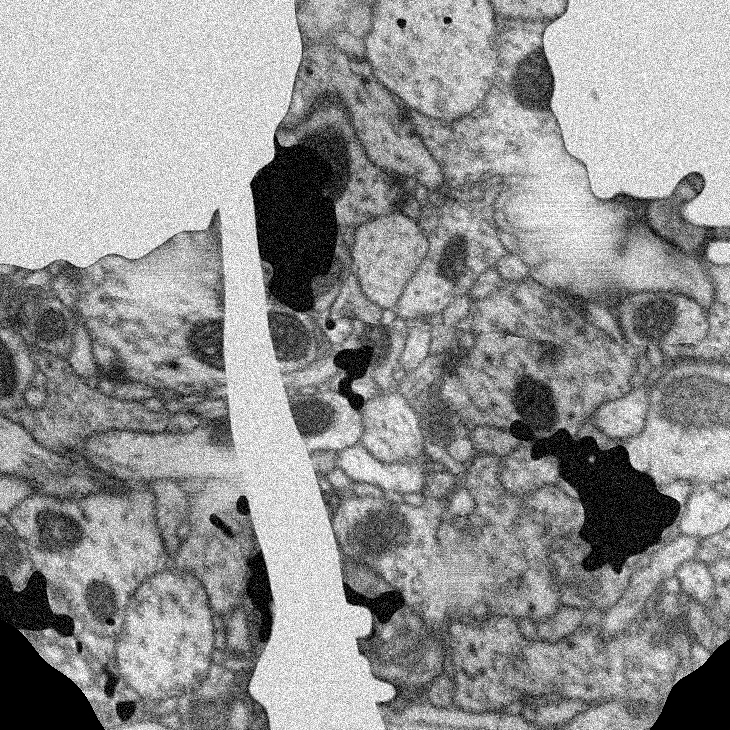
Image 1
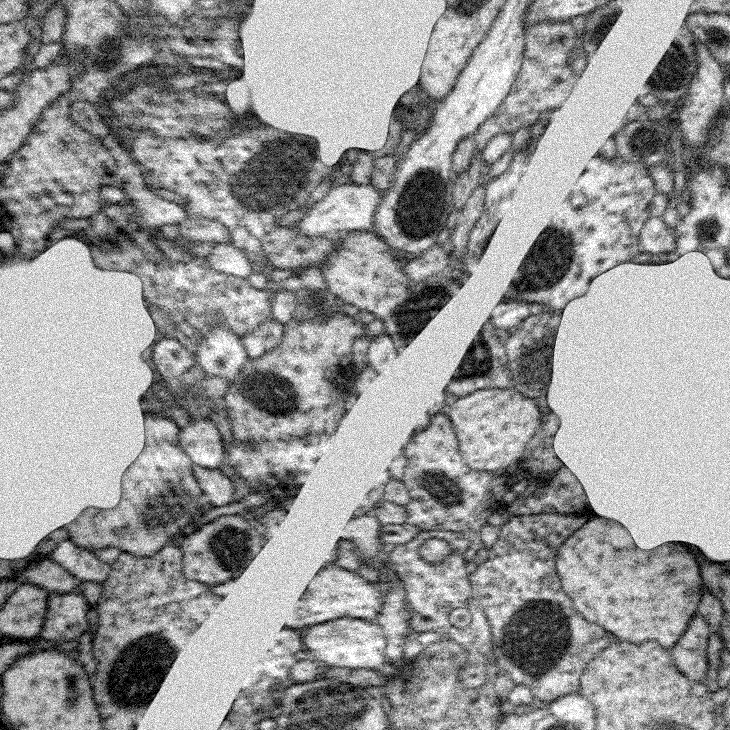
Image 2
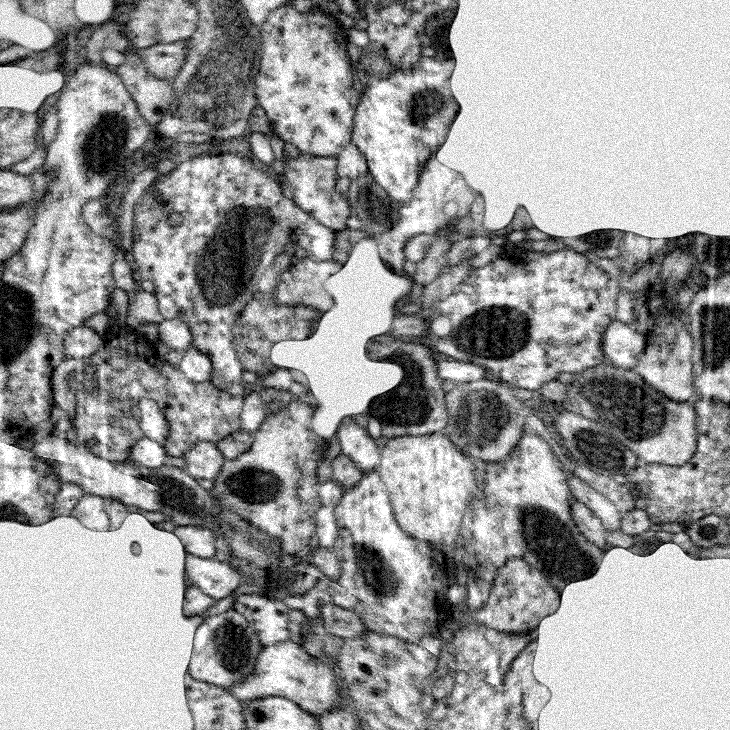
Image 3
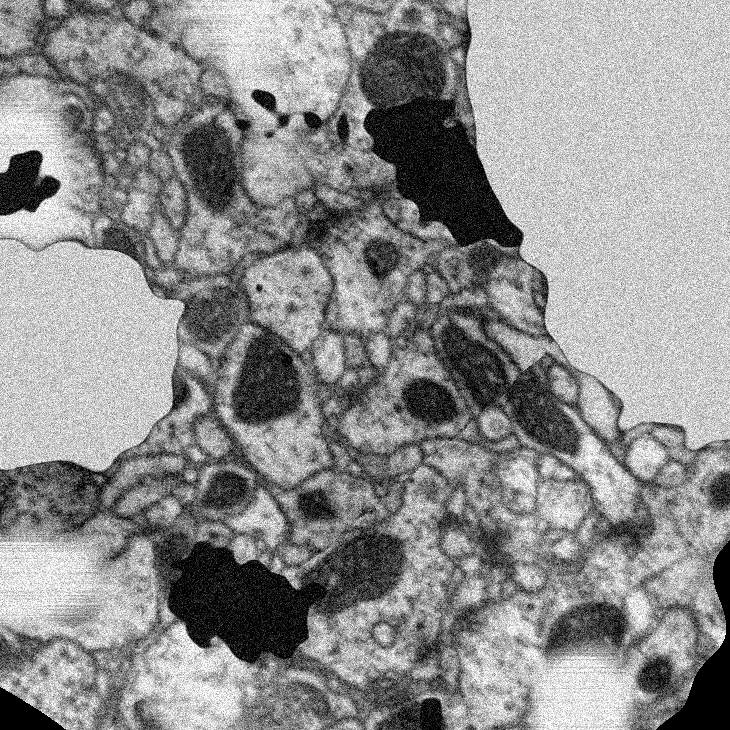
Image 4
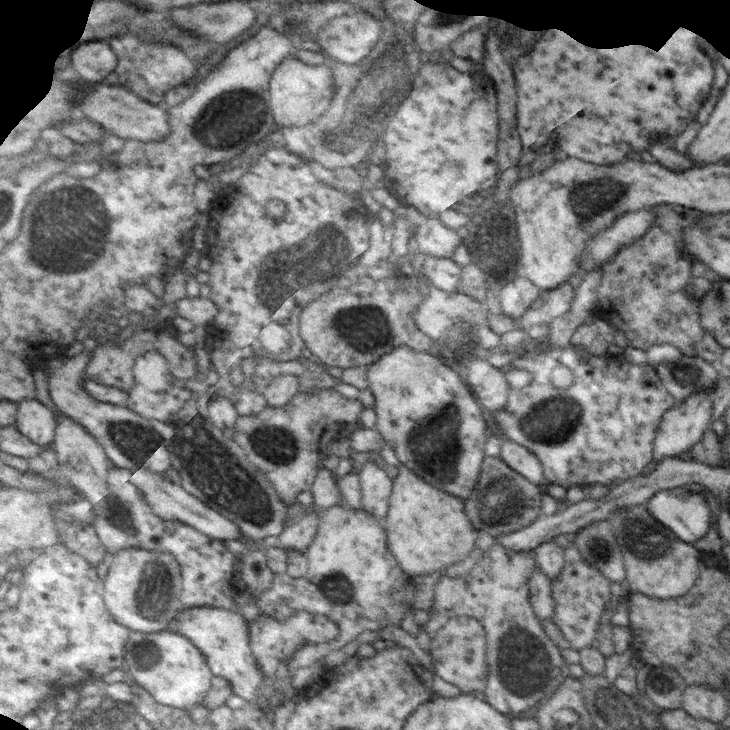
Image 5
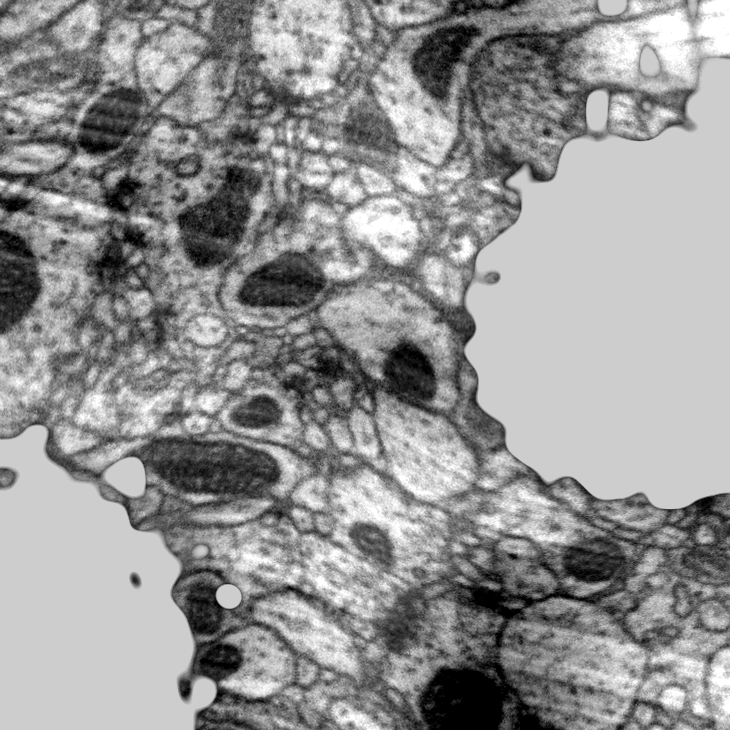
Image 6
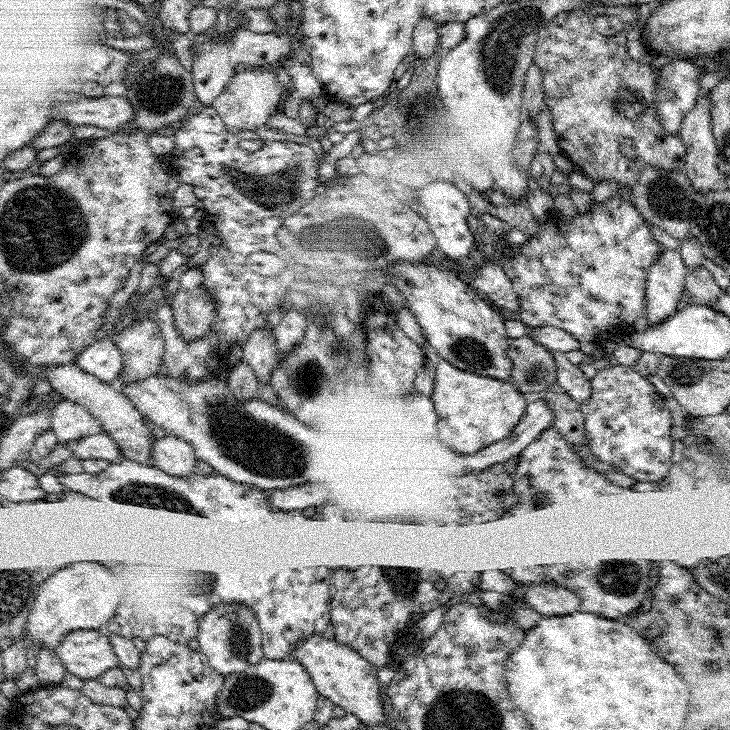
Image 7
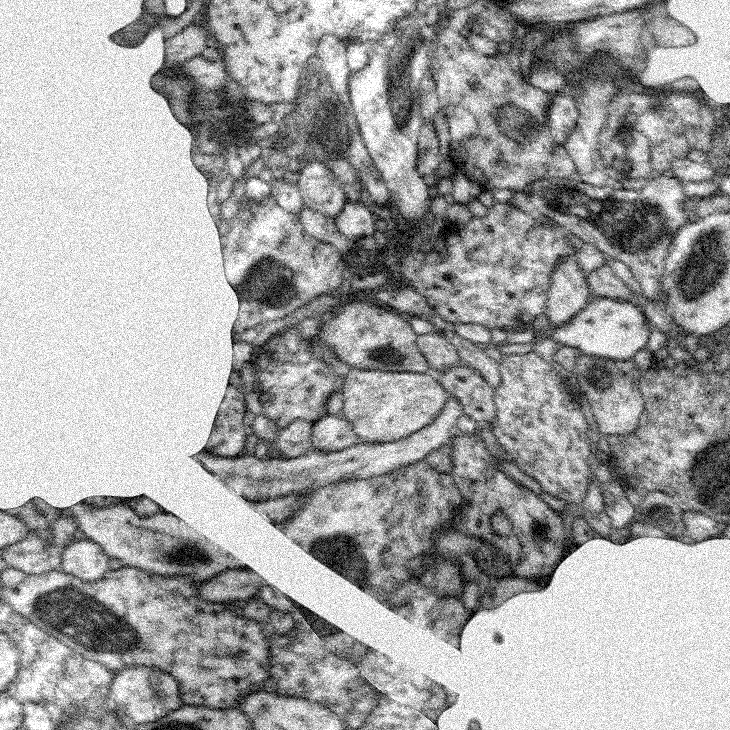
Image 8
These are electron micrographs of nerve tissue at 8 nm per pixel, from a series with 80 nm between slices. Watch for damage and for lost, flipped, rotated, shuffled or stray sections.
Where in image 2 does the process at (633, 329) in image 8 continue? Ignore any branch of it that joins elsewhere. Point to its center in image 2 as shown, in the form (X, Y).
(705, 235)

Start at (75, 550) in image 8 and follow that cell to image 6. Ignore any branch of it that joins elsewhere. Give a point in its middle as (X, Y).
(145, 504)

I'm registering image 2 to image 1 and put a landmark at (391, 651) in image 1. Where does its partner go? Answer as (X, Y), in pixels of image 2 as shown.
(165, 102)

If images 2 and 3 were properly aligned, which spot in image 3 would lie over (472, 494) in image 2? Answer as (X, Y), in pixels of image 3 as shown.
(405, 576)

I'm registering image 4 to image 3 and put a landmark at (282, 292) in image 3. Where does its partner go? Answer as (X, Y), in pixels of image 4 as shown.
(304, 534)

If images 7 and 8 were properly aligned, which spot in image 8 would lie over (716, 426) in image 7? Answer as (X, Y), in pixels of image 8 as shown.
(625, 447)

